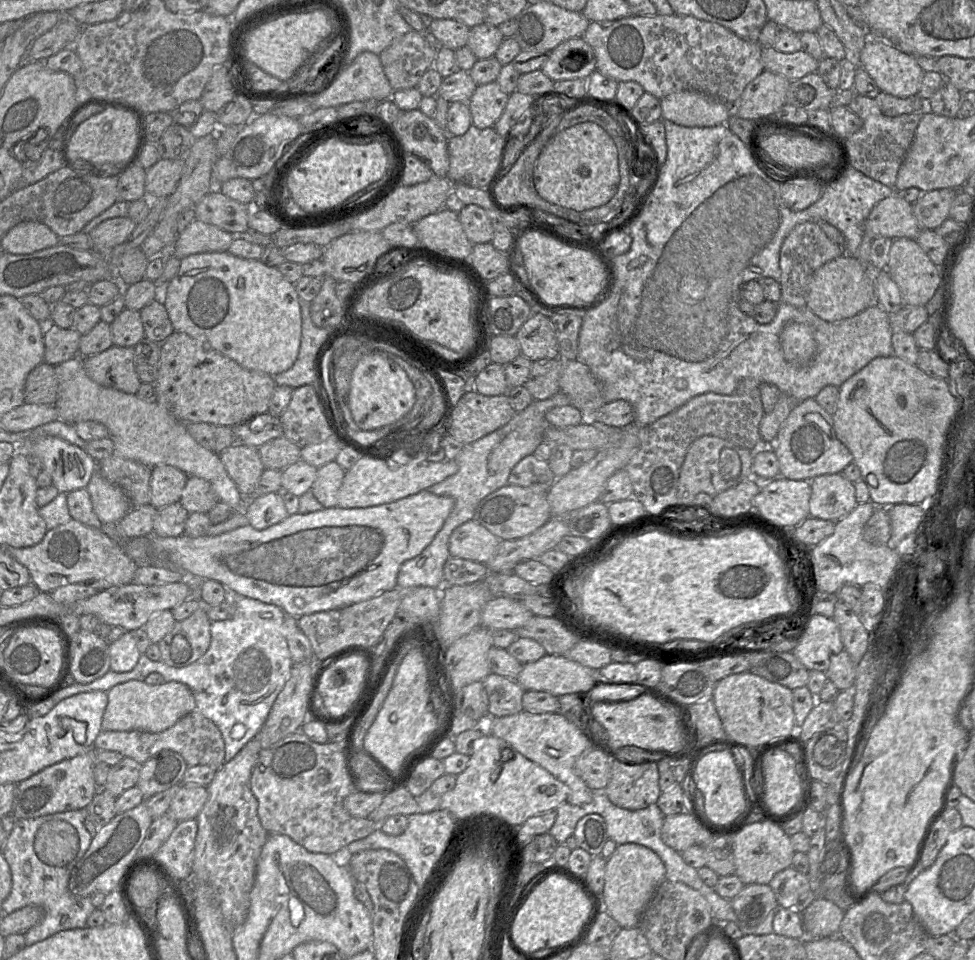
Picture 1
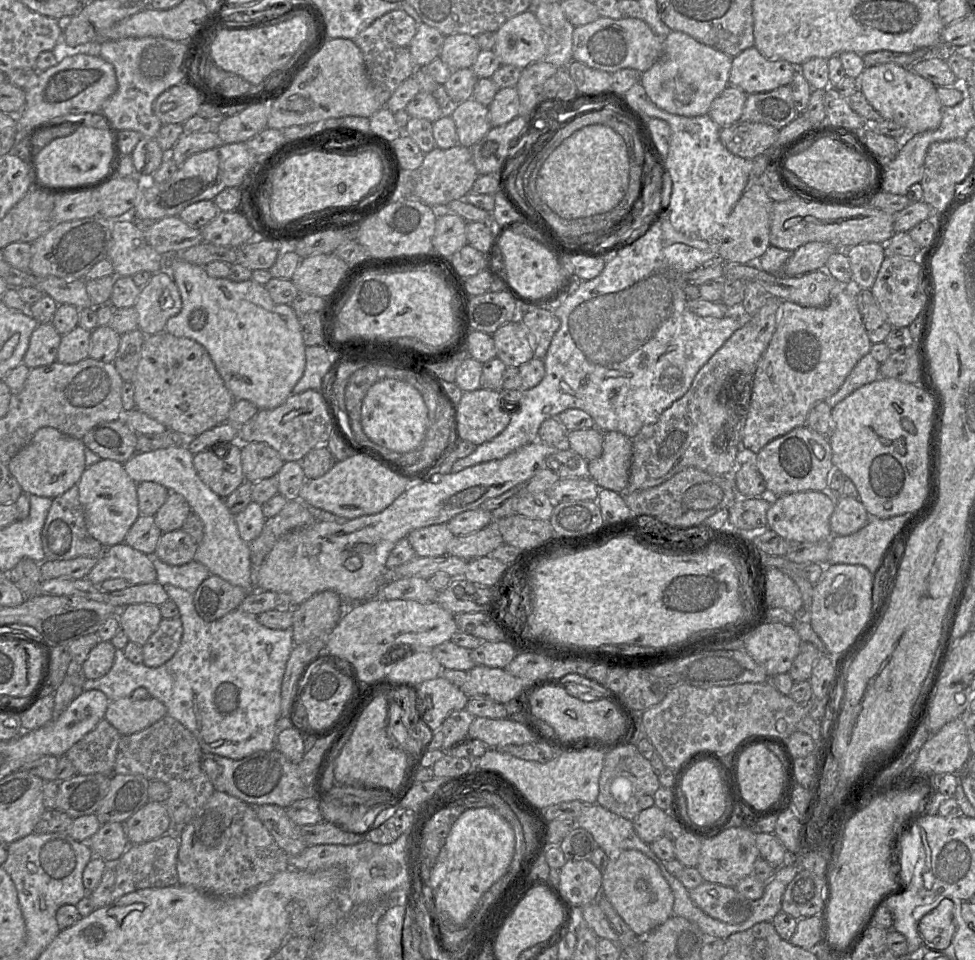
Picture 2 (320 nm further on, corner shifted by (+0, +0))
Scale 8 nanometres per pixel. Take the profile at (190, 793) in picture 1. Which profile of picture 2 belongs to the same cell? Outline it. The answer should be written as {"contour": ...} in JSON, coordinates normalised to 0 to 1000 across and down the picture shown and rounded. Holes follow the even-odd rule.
{"contour":[[[153,834],[126,860],[133,879],[144,879],[174,868],[174,851],[168,835]]]}

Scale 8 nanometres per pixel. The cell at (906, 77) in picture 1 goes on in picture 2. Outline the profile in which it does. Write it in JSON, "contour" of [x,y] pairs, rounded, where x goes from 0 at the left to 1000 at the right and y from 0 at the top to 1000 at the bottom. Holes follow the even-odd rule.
{"contour":[[[909,66],[888,70],[880,81],[880,93],[906,124],[927,132],[931,141],[958,135],[965,128],[967,110],[961,100],[960,90],[923,68]]]}

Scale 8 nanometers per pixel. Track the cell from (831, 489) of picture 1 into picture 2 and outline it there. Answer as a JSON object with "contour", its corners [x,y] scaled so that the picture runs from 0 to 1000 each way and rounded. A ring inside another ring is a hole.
{"contour":[[[862,516],[851,539],[853,557],[868,558],[887,549],[891,544],[891,534],[882,520]]]}

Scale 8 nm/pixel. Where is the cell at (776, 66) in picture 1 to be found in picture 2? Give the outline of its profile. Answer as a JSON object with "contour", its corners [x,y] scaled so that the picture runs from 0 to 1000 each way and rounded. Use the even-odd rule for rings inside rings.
{"contour":[[[773,48],[751,60],[748,89],[766,99],[785,97],[808,90],[818,71],[805,63],[790,63]]]}

